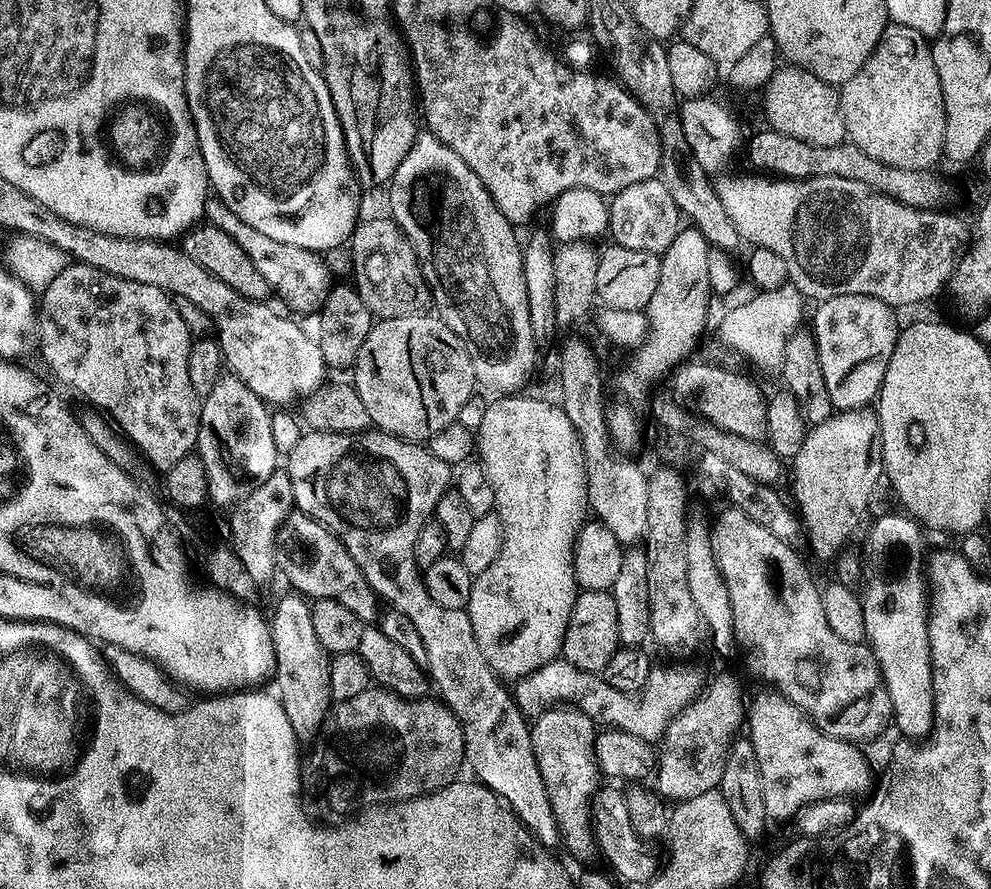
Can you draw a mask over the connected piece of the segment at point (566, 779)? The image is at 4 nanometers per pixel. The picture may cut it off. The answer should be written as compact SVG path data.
M557 706L535 717L530 727L534 758L550 798L550 810L554 810L562 848L576 860L597 859L598 845L592 819L592 802L602 784L602 773L596 761L597 725L571 706Z

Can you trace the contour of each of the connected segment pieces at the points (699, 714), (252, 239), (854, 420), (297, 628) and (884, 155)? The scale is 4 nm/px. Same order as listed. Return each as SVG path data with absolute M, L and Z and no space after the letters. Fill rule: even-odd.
M716 676L709 684L707 681L700 695L672 720L664 733L664 749L661 747L658 752L655 791L665 801L679 802L719 789L726 758L745 724L746 696L744 700L739 682L732 676Z
M218 198L209 199L204 206L204 214L207 223L213 224L218 230L226 230L226 234L230 234L230 238L234 238L234 242L246 250L246 258L254 262L262 278L266 278L269 289L289 308L289 313L319 313L334 286L333 274L321 253L302 246L290 246L290 242L277 242L274 238L266 238L266 234L258 234L258 230L246 226L246 222L242 222L242 218L238 218L238 214L231 212Z
M868 406L850 408L837 411L830 418L826 418L826 422L809 427L802 450L794 457L795 464L796 494L800 500L798 515L807 537L810 540L812 538L814 548L820 555L835 557L848 534L859 526L864 512L866 516L877 491L876 483L885 475L884 452L880 449L879 415Z
M299 594L291 595L284 597L277 604L276 613L270 616L276 655L274 685L282 710L286 710L286 718L290 718L290 726L294 726L297 741L315 741L321 735L334 704L330 694L330 656L324 651L322 642L318 642L318 634L314 634L309 601Z
M889 22L878 46L872 51L870 58L866 58L862 70L858 70L854 78L845 82L839 93L844 131L847 139L854 146L858 146L858 150L866 150L870 158L878 158L878 162L886 162L886 166L898 166L901 170L935 169L936 163L941 163L944 154L946 110L929 37L918 34L918 30L910 30L910 26Z

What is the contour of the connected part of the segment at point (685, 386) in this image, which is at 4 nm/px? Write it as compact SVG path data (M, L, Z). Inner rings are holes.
M688 362L675 373L676 378L672 384L676 387L675 395L680 398L692 396L696 392L695 407L710 422L723 428L732 435L740 435L742 438L763 441L768 434L768 402L766 392L763 392L754 381L740 372L727 372L724 368L715 368L712 364L692 364Z

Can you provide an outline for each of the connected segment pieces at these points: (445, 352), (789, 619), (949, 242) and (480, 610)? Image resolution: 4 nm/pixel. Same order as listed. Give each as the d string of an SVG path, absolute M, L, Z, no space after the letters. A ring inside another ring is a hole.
M435 314L377 319L370 334L366 334L366 342L362 342L362 350L358 350L355 372L354 387L358 398L362 398L362 406L366 406L369 421L381 432L413 442L427 442L438 430L457 423L466 398L478 388L466 346Z
M725 507L725 512L711 525L714 558L724 576L726 590L730 594L732 621L736 631L734 641L738 652L744 655L744 664L756 676L765 680L765 685L781 692L794 706L801 708L808 719L826 734L840 740L861 742L872 740L884 732L884 727L893 723L890 694L876 661L867 643L855 644L838 638L826 622L822 611L821 585L812 581L812 572L793 545L770 534L766 526L754 522L740 508Z
M760 174L764 176L724 176L721 180L717 179L715 181L716 185L716 193L718 194L718 198L722 200L722 206L726 210L726 214L730 214L730 222L734 222L734 226L738 230L738 234L740 235L741 241L747 242L749 240L749 245L765 248L766 250L774 250L774 254L779 254L782 259L786 262L786 270L788 271L788 278L791 284L797 288L800 292L801 296L805 298L811 298L813 296L813 301L819 302L825 300L826 298L834 298L838 294L862 294L863 296L869 296L870 298L878 298L882 302L886 302L887 304L892 305L893 308L897 310L903 310L907 304L920 304L923 300L928 300L931 296L936 296L942 289L947 285L948 280L952 277L952 272L958 266L958 262L961 258L964 257L965 252L968 250L969 244L972 243L972 238L974 235L973 229L970 227L969 221L968 224L963 220L960 216L951 216L948 213L948 210L933 210L930 208L915 208L914 206L906 206L902 202L898 202L894 198L886 198L882 194L878 194L874 190L870 190L870 186L862 186L862 182L854 182L850 178L814 178L811 176L809 180L793 180L789 178L773 178L768 174Z
M504 394L493 399L488 405L485 416L482 417L482 426L475 429L478 459L484 465L486 474L490 480L490 486L494 486L495 516L500 520L503 536L501 546L490 566L474 576L472 589L470 590L470 602L466 609L470 618L470 626L474 626L474 638L478 638L478 650L482 650L482 658L492 668L493 672L504 682L517 682L523 676L530 675L534 670L546 666L551 660L561 655L564 646L566 626L570 622L570 614L574 610L574 602L578 595L578 585L574 574L574 546L576 535L581 526L586 523L586 517L590 512L588 502L588 472L584 469L584 455L578 434L574 426L570 426L570 418L566 418L563 407L559 403L551 404L548 400L539 400L536 396L524 396L525 394Z

